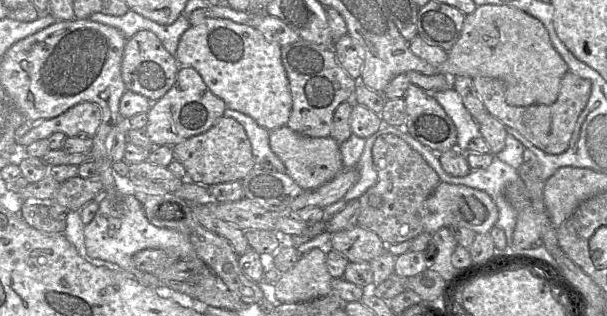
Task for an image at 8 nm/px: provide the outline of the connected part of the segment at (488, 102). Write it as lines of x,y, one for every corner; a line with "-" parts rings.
567,71
561,80
557,100
551,105
514,107
505,100
505,86
502,81
489,77
474,77
475,90
487,112
506,127
518,131
535,147
551,155
565,152
570,143
578,117
586,107
591,93
591,82

